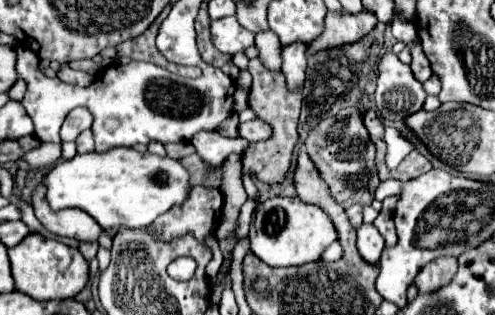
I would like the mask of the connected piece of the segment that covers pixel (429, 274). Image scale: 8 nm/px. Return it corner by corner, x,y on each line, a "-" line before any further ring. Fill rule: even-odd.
438,258
438,260
426,264
420,270
420,274
416,276
418,294
430,294
430,292
446,286
450,282
450,278
454,278
456,268
458,268
456,258

